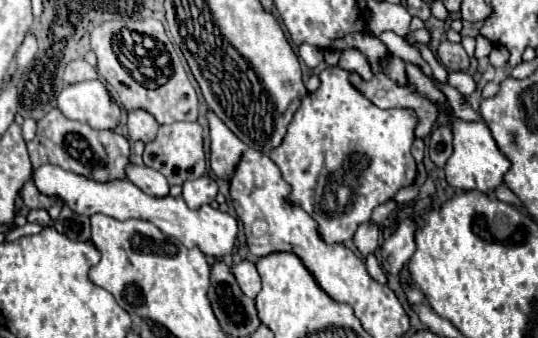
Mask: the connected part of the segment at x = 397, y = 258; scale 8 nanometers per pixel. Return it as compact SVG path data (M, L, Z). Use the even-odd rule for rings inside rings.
M411 214L409 218L405 218L399 224L397 232L381 244L381 266L387 274L397 276L415 252L415 216L419 214Z

